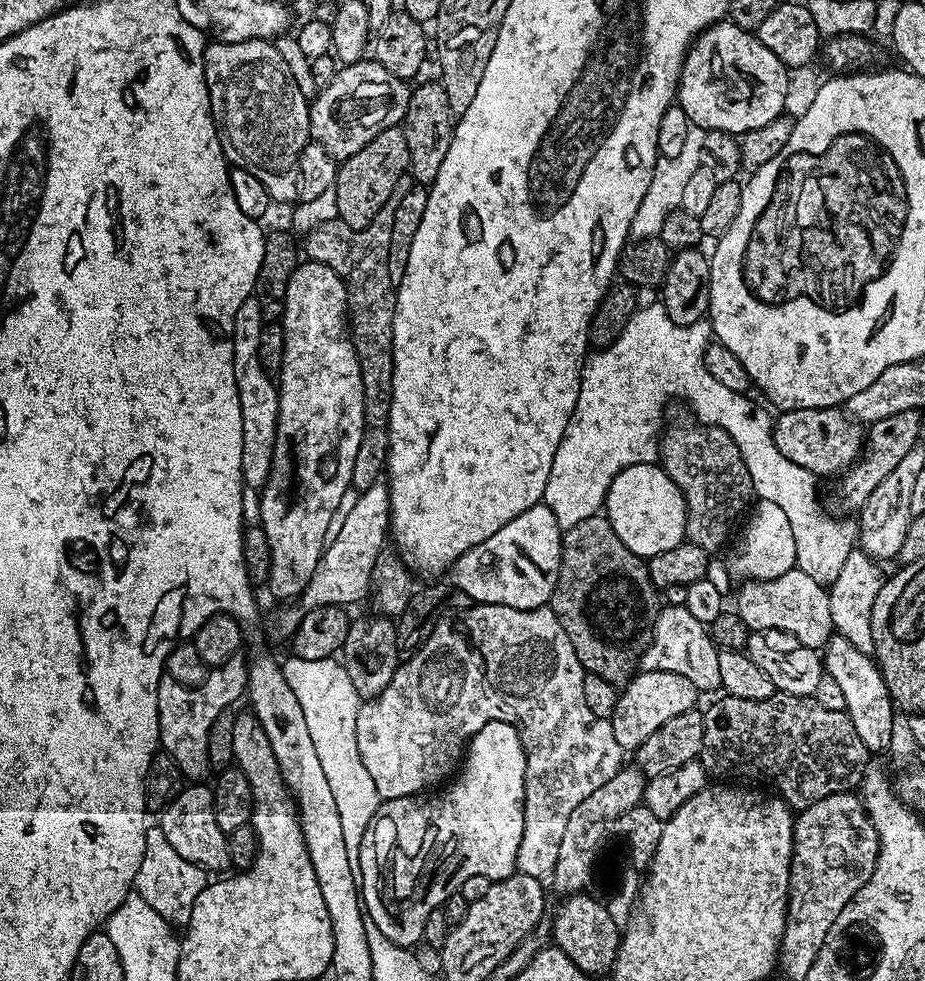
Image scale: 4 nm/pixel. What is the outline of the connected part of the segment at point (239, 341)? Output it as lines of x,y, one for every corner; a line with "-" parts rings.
255,295
248,296
234,314
234,382
238,386
238,406
242,406
242,478
245,485
261,489
268,481
276,427
278,426
278,384
259,362
259,334
266,323

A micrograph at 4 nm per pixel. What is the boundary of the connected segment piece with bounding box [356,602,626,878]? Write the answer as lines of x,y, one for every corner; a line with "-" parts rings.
472,602
466,608
457,608
441,616
440,621
433,626
431,632
421,639
418,647
409,656
412,657
409,660
407,657
396,669
394,678
390,678
390,686
386,686
386,690
382,690
380,696
365,699
358,710
358,722
356,723
358,754
362,758
362,766
366,766
367,772
374,782
374,790
378,790
381,801
393,800
402,796
414,796
423,793
423,788
428,788
431,784
438,783
439,780
445,779
444,781
447,781
457,771
469,740
474,734
478,734
478,730
482,730
482,726
486,726
486,722
501,720
507,724
515,724
517,730
520,731
522,750
526,756
524,825
522,826
522,840
518,846
516,871
537,878
551,877
554,866
558,862
558,845
562,842
562,834
566,831
566,822
570,819
570,814
574,814
578,802
590,798
590,794
594,794
594,790
598,790
603,784
610,782
610,778
614,778
614,774
619,772
622,767
620,759
625,759
626,756
624,749
620,748
617,740
614,739
611,719
598,718
594,714
594,710
590,710
590,706
586,706
586,697
582,694
582,682
586,673
578,662
578,654
574,654
574,646
570,642
570,638
566,638
566,630
562,630
562,622
558,622
558,618
548,606
518,610
501,604

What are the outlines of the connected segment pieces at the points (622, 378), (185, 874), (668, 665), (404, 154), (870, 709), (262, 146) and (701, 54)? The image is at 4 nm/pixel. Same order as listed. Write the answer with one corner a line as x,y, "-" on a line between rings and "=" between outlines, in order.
663,303
637,309
630,322
626,322
626,330
618,334
613,344
608,348
593,351
585,359
584,369
580,371
578,402
566,426
566,434
562,434
562,442
558,442
558,454
554,454
554,466
550,466
550,478
546,482
542,502
552,511
561,530
578,526
582,518
597,515
604,507
604,499
608,496
608,490
617,474
630,466
657,463
662,421
665,419
669,403
677,400
687,405
691,415
701,424
718,426
726,430
730,438
734,438
734,446
738,446
738,454
742,454
742,462
746,462
746,470
750,470
753,493
759,499
782,506
782,511
786,513
790,530
794,534
796,567
802,570
802,574
814,578
814,582
829,586
841,573
846,558
857,547
857,521
852,518
837,518
835,515
827,516
819,498
816,497
817,476
810,470
802,470
802,466
790,462
790,458
785,458
782,450
774,446
774,420
771,415
768,417
769,409
759,408
751,400
751,395
722,386
722,382
717,382
714,374
706,370
704,352
713,340
712,325
707,319
694,322
690,326
678,326
672,321
670,314
666,314
=
159,826
147,829
142,866
136,875
134,891
146,898
146,903
153,910
158,910
158,914
162,914
168,924
187,926
198,894
202,894
202,890
209,883
209,873
194,862
186,862
186,858
182,858
182,854
178,854
178,850
174,850
174,846
166,842
166,834
162,834
=
667,605
656,613
650,639
638,661
639,671
665,672
666,674
682,674
701,693
720,688
718,674
718,654
721,649
712,641
709,629
690,610
682,605
=
403,127
384,128
382,134
370,138
358,154
354,154
348,160
343,161
336,170
335,184
340,188
336,193
340,203
340,212
348,224
367,224
372,218
373,212
384,203
385,196
391,192
392,184
395,184
396,176
400,169
404,168
404,161
410,160
410,150
406,150
406,134
=
837,634
833,635
823,649
822,659
823,671
834,678
842,688
842,697
845,699
844,711
848,713
850,722
854,722
858,738
862,738
862,742
870,750
887,749
891,742
894,705
875,659
869,653
856,649
850,641
=
267,40
209,43
204,50
204,81
210,98
212,121
216,124
216,133
229,165
250,170
250,174
254,174
254,178
266,186
273,201
295,201
298,196
298,180
293,173
296,172
296,163
302,150
310,142
310,101
298,90
275,43
=
725,18
718,24
711,24
705,28
695,40
692,41
692,47
684,55
684,65
680,71
680,83
676,85
676,100
679,108
685,112
689,124
696,124
705,132
731,132
733,134
743,134
750,130
758,130
758,126
766,126
766,122
774,122
774,118
778,118
785,111
784,103
788,100
788,76
789,69
778,58
774,58
774,54
770,54
770,50
766,50
766,46
762,46
762,42
749,29
740,28
731,20

